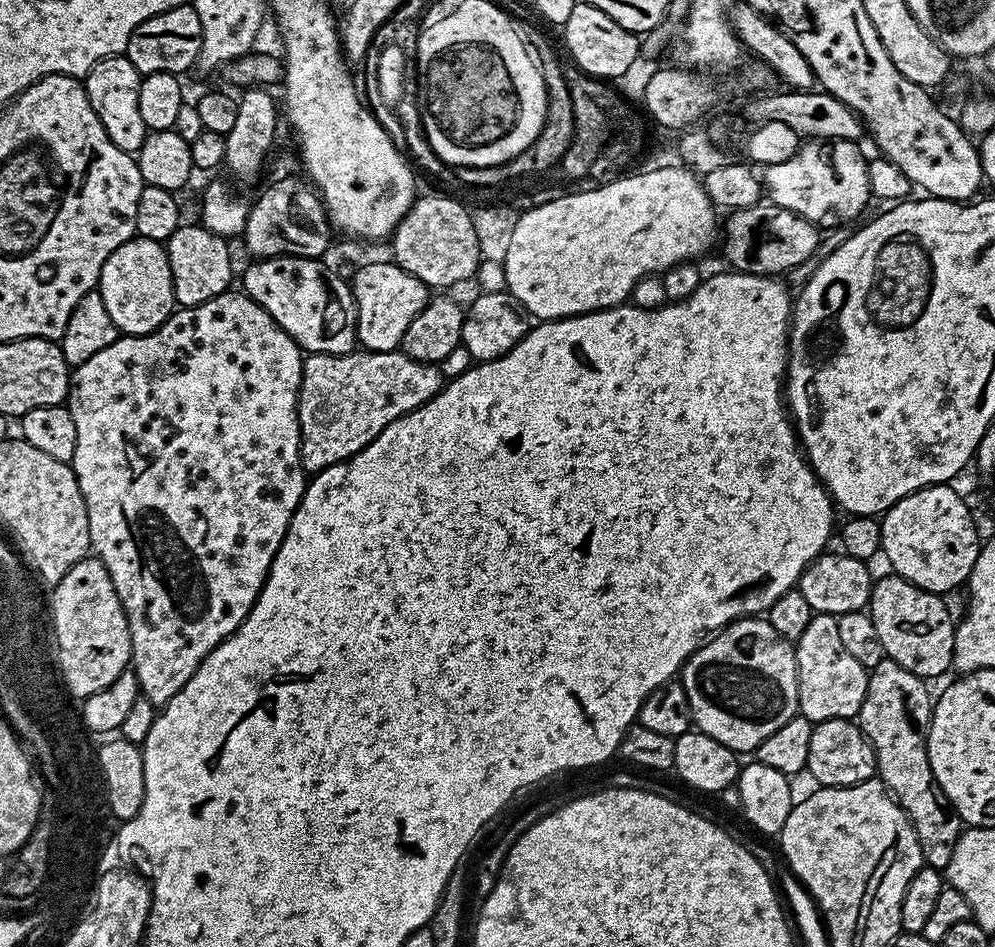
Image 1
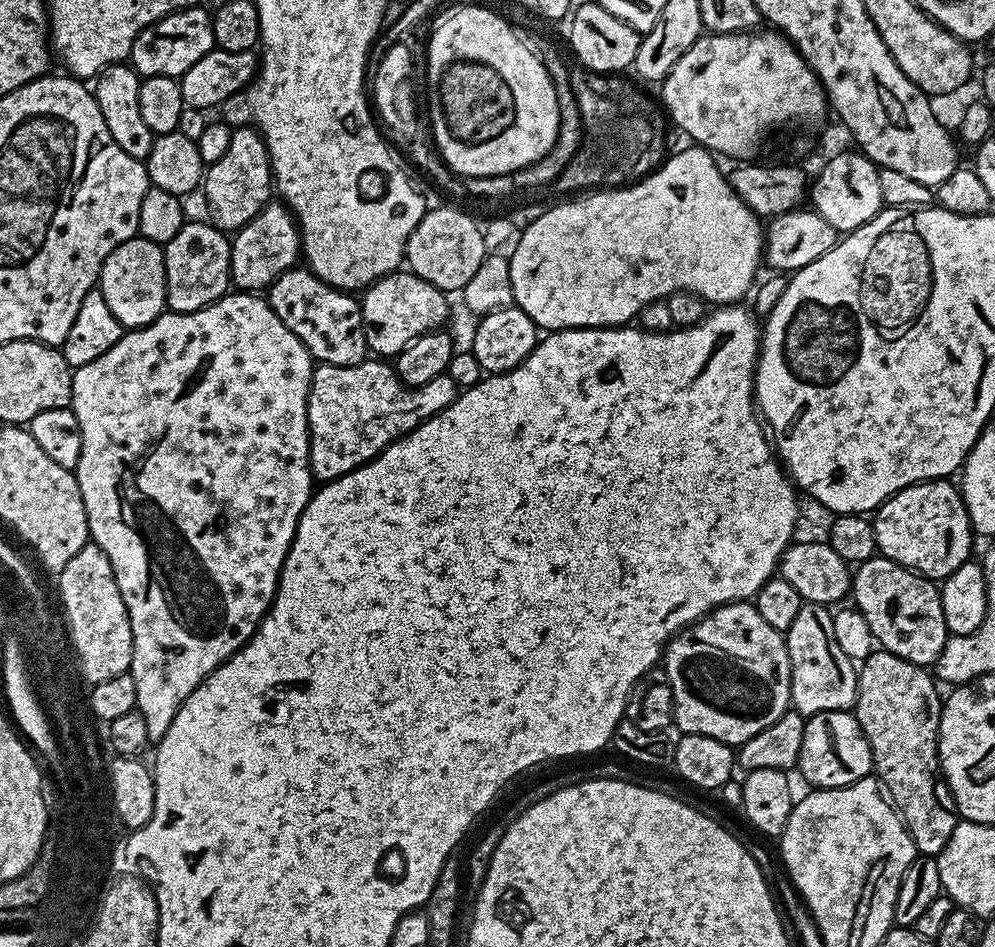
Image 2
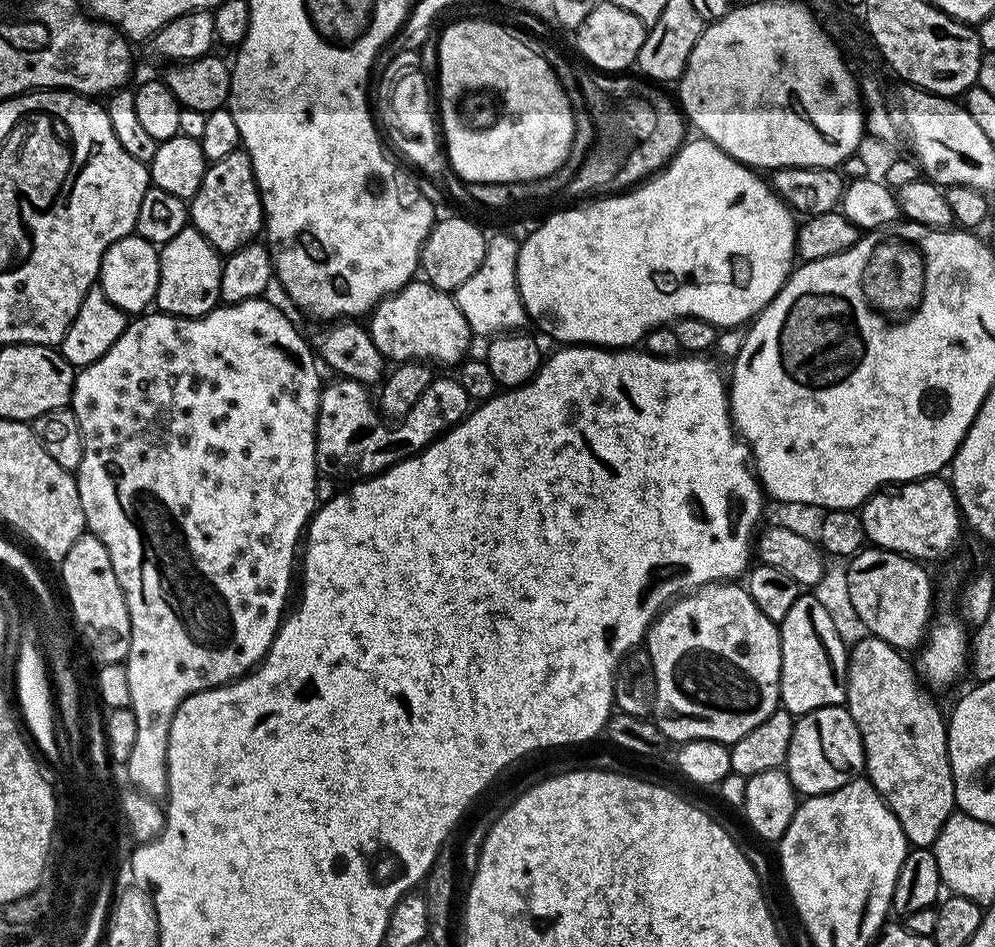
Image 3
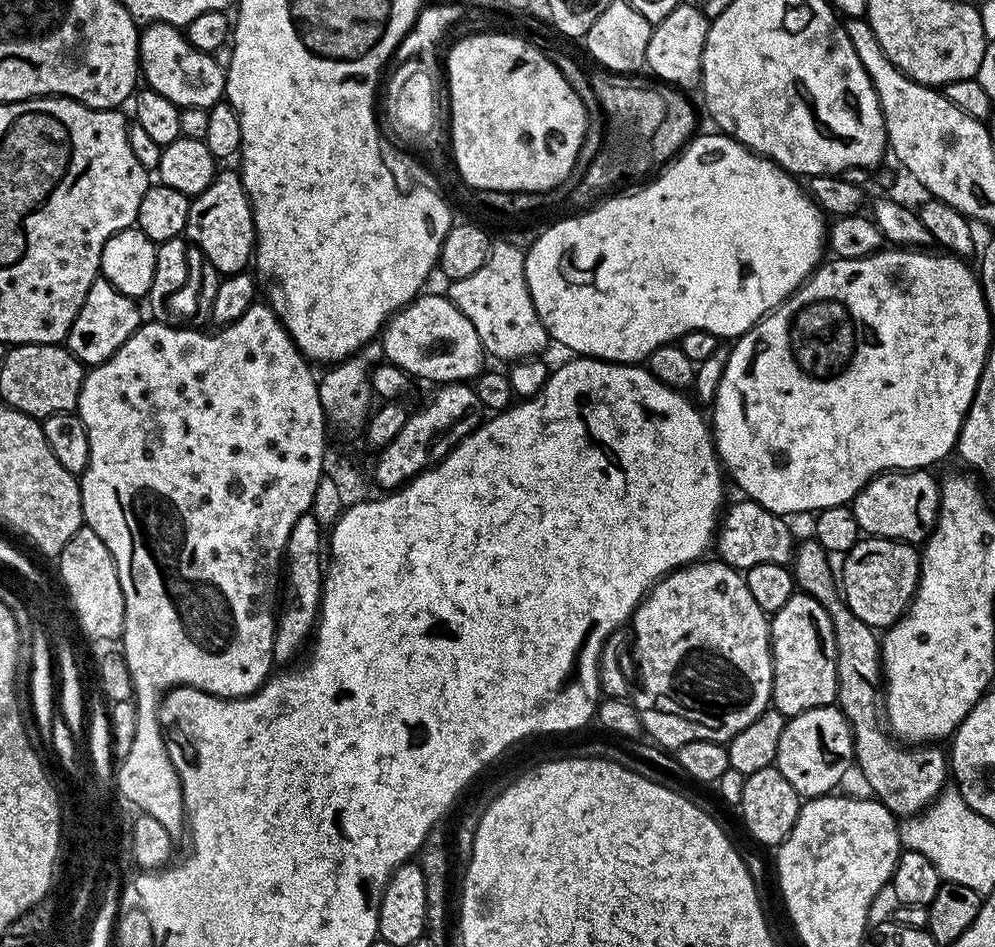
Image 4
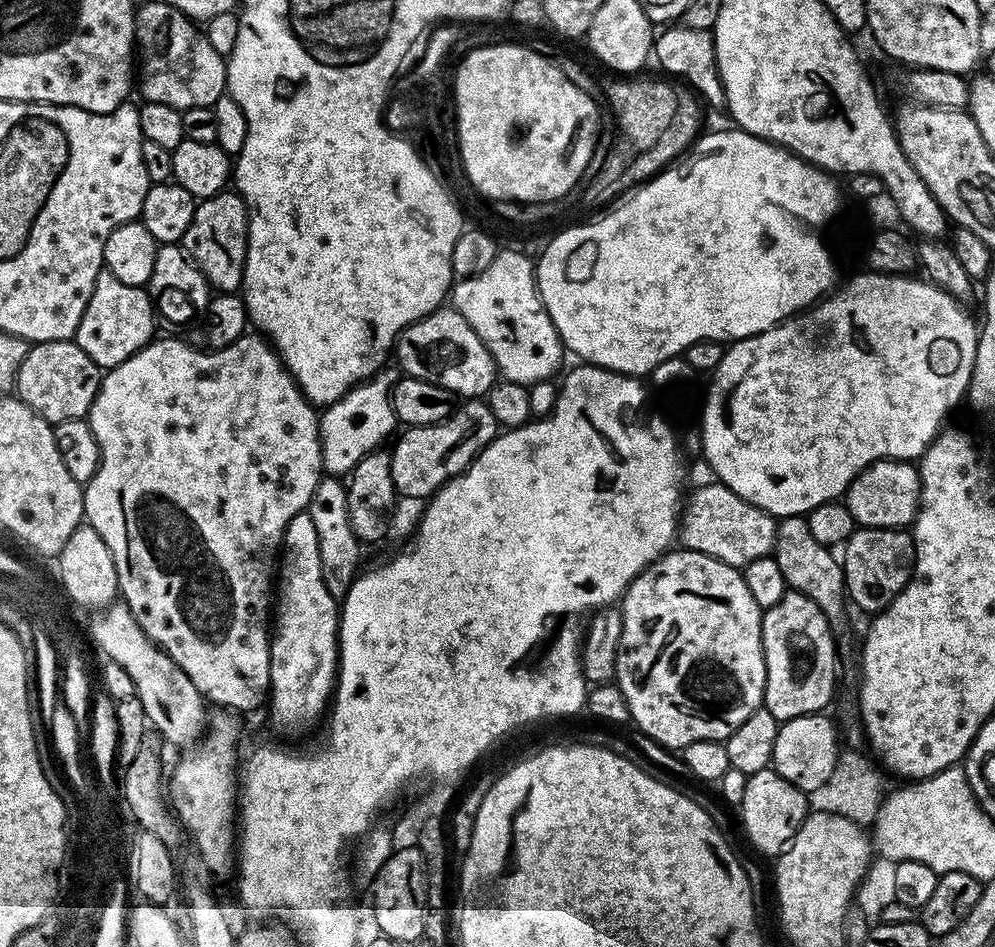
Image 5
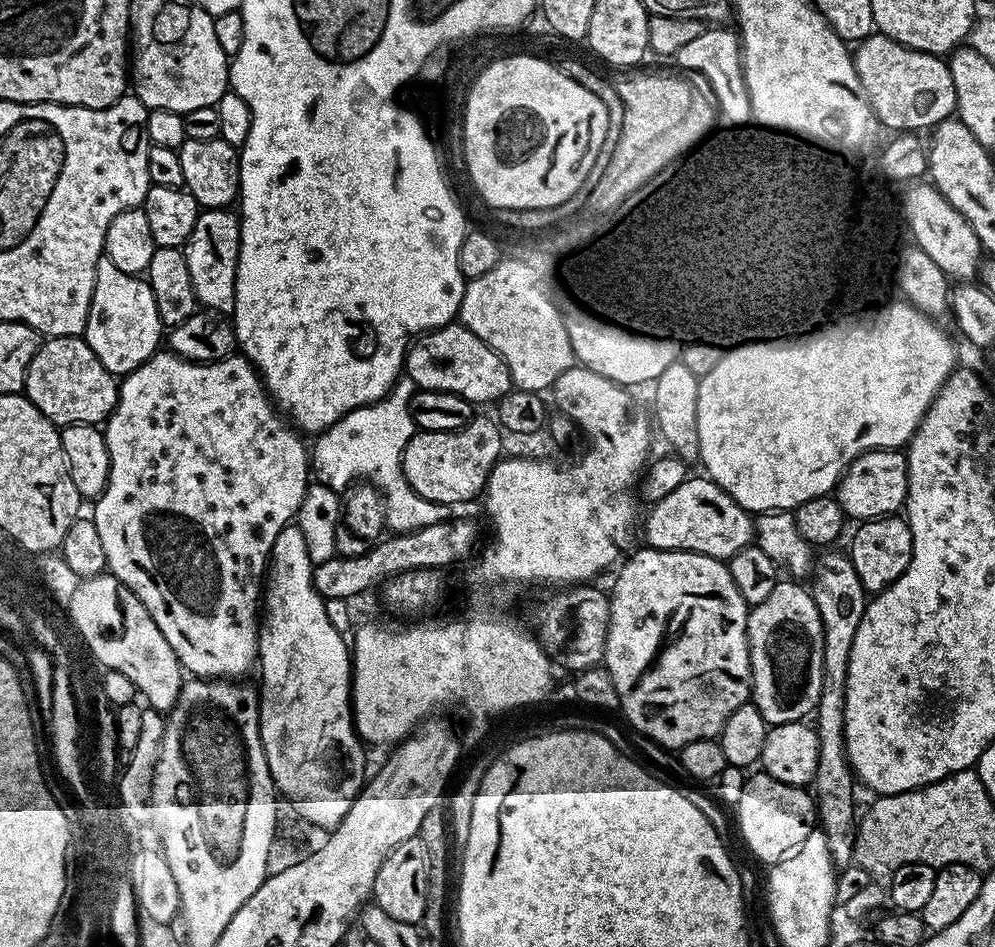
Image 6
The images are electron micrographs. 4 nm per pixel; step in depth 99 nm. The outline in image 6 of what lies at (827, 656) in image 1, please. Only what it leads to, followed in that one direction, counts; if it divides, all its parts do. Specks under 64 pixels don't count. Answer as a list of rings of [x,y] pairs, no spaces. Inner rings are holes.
[[[792,578],[781,579],[762,602],[751,605],[748,613],[748,649],[752,667],[751,703],[768,725],[798,724],[811,717],[822,694],[822,646],[824,627],[811,591]]]

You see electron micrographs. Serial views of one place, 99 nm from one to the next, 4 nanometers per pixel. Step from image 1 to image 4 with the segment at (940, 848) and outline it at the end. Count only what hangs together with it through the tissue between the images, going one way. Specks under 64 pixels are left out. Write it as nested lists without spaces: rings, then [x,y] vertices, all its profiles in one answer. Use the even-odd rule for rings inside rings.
[[[808,538],[795,545],[792,553],[790,571],[794,577],[794,584],[799,591],[812,596],[828,610],[828,617],[836,635],[836,704],[842,714],[848,719],[852,731],[852,745],[854,746],[854,764],[861,768],[870,784],[872,796],[892,812],[897,818],[916,816],[924,811],[936,796],[945,788],[950,780],[950,760],[945,749],[940,746],[901,746],[890,735],[885,721],[882,719],[882,665],[880,662],[880,640],[877,629],[862,622],[848,609],[841,593],[838,591],[837,581],[834,579],[834,568],[829,553],[814,538]]]

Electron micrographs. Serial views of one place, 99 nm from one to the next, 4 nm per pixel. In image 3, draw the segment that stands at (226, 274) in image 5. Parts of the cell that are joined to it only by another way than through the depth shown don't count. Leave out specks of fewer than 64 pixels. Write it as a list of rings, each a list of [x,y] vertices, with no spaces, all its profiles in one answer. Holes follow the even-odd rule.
[[[237,150],[234,154],[226,154],[226,158],[218,158],[209,163],[202,178],[202,186],[198,186],[196,195],[190,201],[190,224],[221,254],[236,252],[242,246],[253,243],[259,237],[256,235],[261,235],[264,227],[264,207],[260,201],[260,191],[247,152]]]

